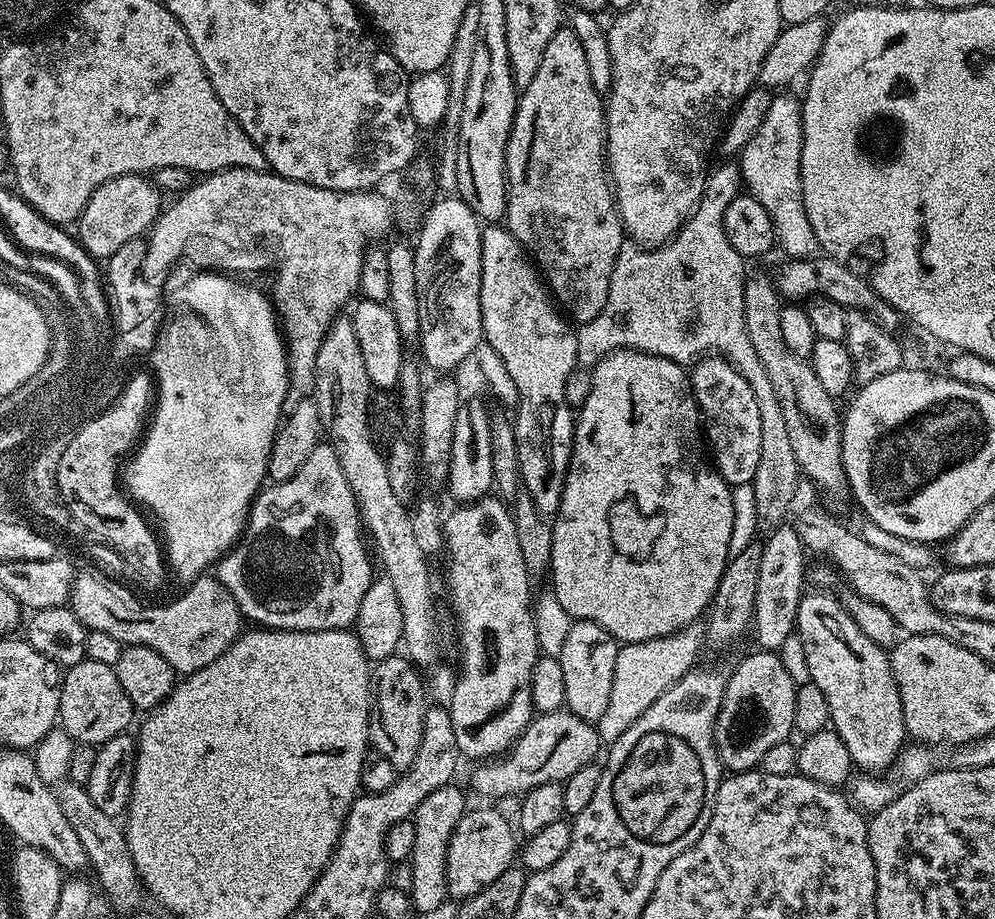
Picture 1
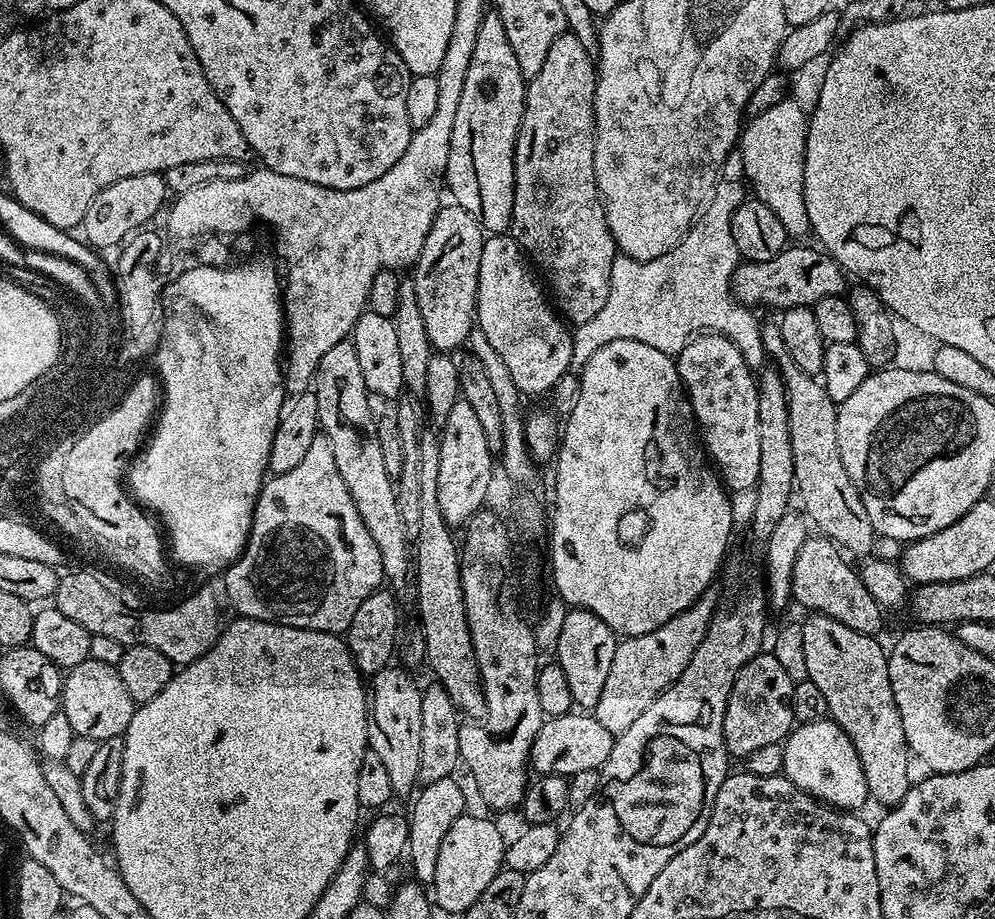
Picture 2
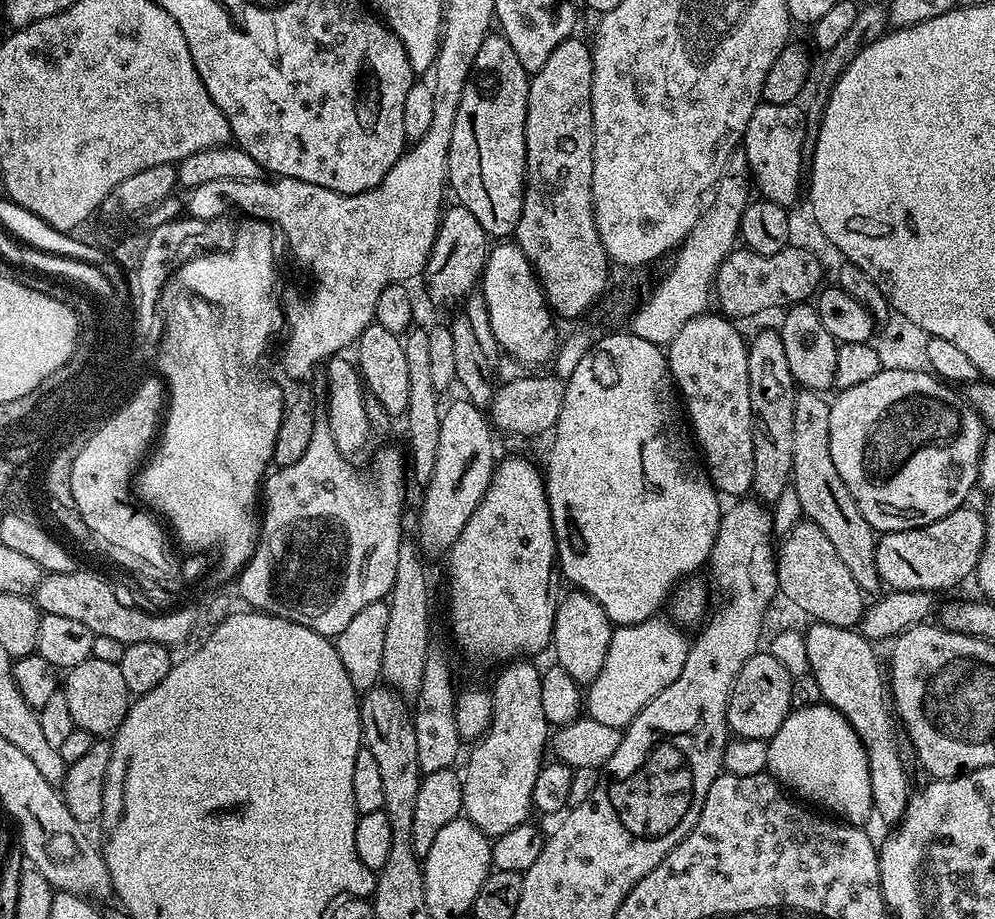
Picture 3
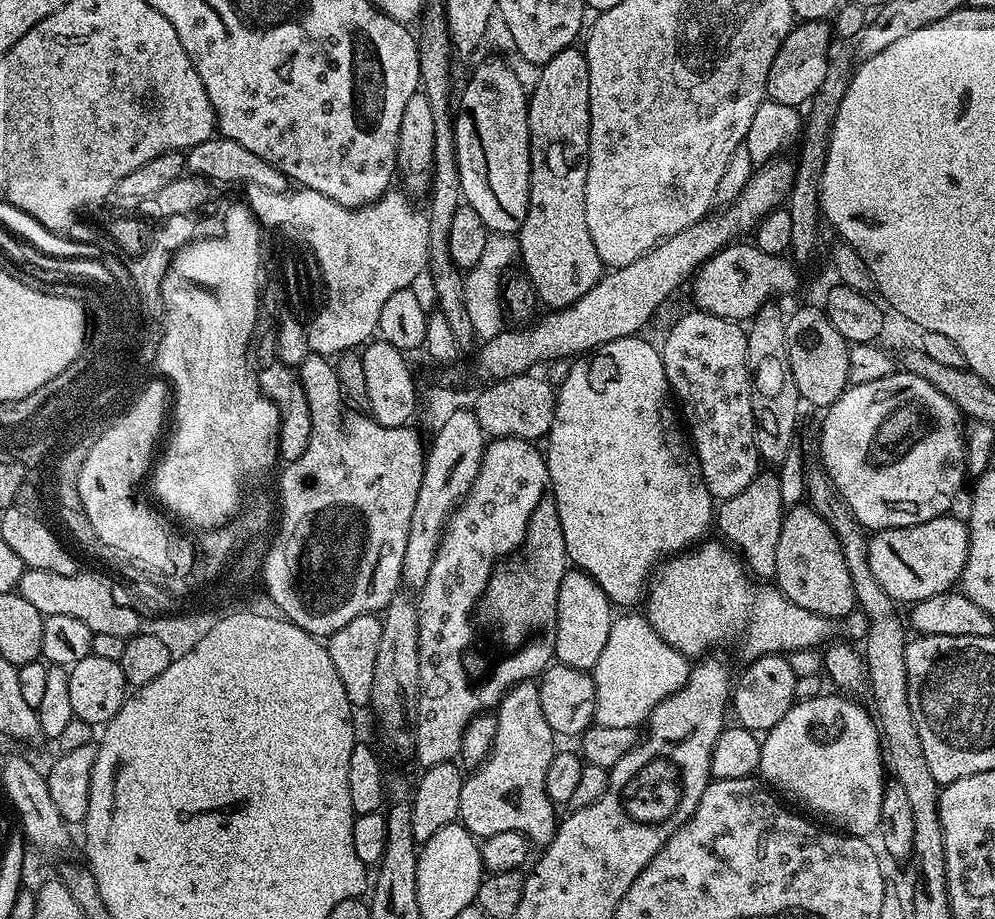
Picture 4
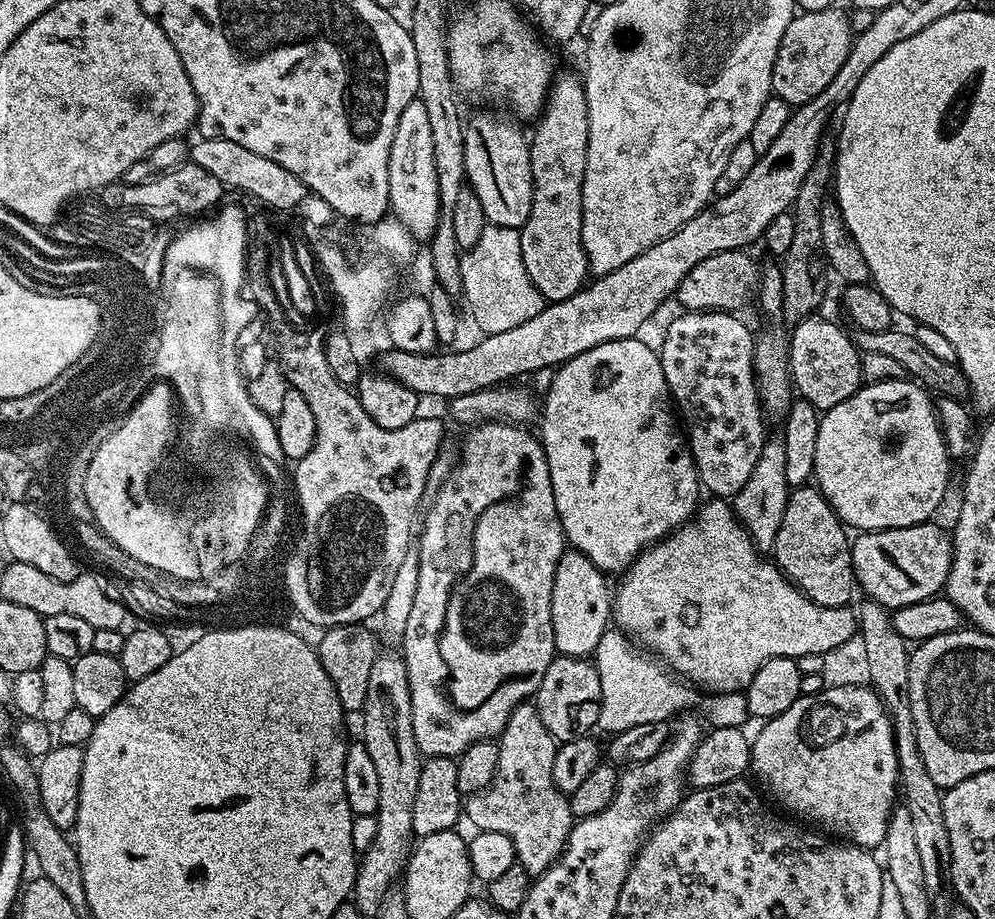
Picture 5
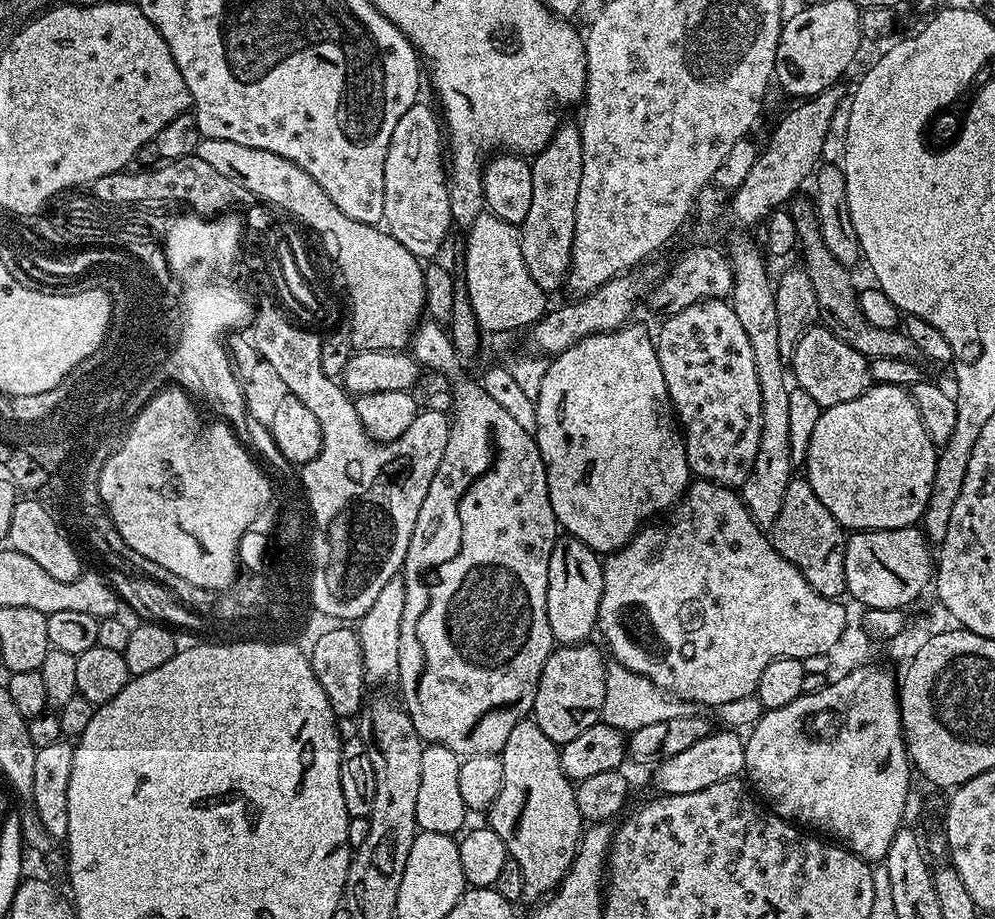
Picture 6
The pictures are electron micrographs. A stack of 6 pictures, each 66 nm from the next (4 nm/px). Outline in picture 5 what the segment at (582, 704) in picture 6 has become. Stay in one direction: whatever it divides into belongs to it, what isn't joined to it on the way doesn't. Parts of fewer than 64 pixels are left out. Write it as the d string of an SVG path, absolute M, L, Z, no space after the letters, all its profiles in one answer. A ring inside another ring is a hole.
M557 655L542 678L534 703L546 730L557 742L563 742L587 736L597 727L601 698L602 682L598 682L598 670L591 659Z

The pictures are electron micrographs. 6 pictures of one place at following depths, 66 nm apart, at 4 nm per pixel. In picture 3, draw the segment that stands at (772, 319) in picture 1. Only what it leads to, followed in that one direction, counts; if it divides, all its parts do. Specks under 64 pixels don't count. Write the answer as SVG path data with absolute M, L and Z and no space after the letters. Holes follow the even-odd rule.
M807 390L797 391L794 402L794 456L790 487L798 494L798 502L802 502L802 510L807 519L813 520L830 538L838 558L850 574L854 574L854 582L866 594L879 593L882 581L876 565L876 529L862 518L862 510L858 510L858 502L854 502L854 494L842 482L842 474L834 466L834 458L830 456L830 410L831 403L819 392Z

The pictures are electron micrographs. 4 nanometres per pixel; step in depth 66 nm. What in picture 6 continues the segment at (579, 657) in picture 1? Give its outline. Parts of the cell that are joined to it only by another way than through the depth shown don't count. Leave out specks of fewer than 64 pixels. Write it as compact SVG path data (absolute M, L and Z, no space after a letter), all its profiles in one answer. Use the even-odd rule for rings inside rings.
M564 534L559 537L550 554L550 574L546 590L546 610L550 618L552 639L557 645L582 644L589 639L591 632L597 631L598 606L602 602L602 586L604 585L604 565L601 557L590 546L586 546L578 538Z

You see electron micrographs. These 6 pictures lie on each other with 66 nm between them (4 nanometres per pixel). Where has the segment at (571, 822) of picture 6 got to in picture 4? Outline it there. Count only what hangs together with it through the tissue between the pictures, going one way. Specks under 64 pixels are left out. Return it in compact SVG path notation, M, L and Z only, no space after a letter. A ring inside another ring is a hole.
M522 680L515 684L503 698L494 712L497 720L497 734L488 759L471 774L465 775L462 798L458 798L459 823L477 838L493 836L502 830L515 830L525 836L533 845L547 846L554 838L558 823L557 805L546 794L546 770L556 757L557 745L552 745L554 733L550 722L542 714L540 689L532 680Z

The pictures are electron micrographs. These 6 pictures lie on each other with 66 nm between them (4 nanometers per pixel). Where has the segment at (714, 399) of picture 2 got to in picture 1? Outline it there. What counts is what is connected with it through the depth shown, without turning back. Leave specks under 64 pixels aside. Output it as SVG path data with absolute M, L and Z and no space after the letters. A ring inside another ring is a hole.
M708 358L697 363L691 369L690 379L716 473L730 486L751 483L762 454L762 418L750 382L746 382L740 371L723 358Z

